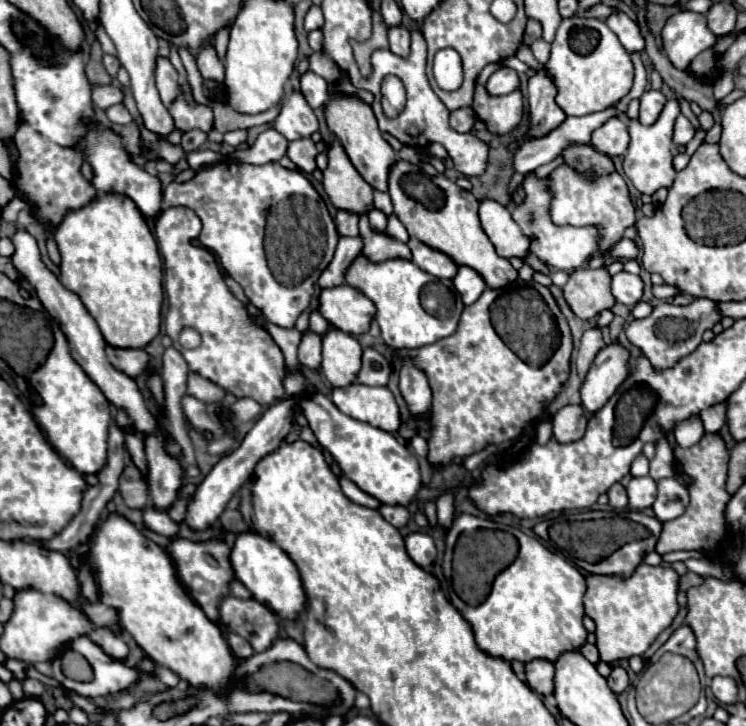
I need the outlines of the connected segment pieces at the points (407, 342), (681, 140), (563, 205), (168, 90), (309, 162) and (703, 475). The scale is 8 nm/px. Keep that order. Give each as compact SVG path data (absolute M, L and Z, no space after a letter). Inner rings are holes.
M358 254L352 264L348 266L346 274L344 274L344 284L360 290L368 300L374 302L376 306L376 322L380 326L382 332L382 340L396 350L414 350L414 348L422 348L426 344L432 344L440 338L450 336L460 320L462 314L462 300L456 294L456 308L446 308L446 316L444 318L436 318L432 314L428 314L422 308L420 302L420 290L422 286L436 282L438 278L422 272L416 264L412 264L410 260L404 258L390 258L384 262L372 262L370 258L366 258L364 254Z
M680 114L676 118L676 126L674 126L674 144L678 146L686 146L694 136L694 126Z
M560 166L550 174L550 188L554 192L554 200L552 200L552 222L558 226L564 224L572 224L572 226L586 226L586 224L594 224L596 228L600 228L600 252L608 250L610 244L618 242L624 234L624 228L634 224L634 204L630 200L628 194L628 186L624 182L624 178L614 172L610 176L602 176L596 178L594 182L590 180L582 180L572 168L568 166Z
M158 56L158 60L156 60L156 88L166 106L178 94L178 72L172 66L172 62L164 56Z
M300 138L288 144L288 158L306 174L312 174L316 170L316 144L312 138Z
M704 434L702 440L692 448L676 448L674 458L676 468L692 476L692 484L688 488L690 506L682 516L664 522L664 530L656 544L656 552L666 554L674 550L706 550L712 556L718 556L730 546L724 528L724 506L730 500L730 494L724 488L728 470L728 450L724 446L724 440L718 434Z

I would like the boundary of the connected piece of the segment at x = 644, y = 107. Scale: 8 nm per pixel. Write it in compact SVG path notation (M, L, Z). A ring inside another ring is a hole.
M646 90L640 98L640 116L638 122L644 126L650 126L656 122L656 118L660 116L662 108L666 104L666 96L660 90Z

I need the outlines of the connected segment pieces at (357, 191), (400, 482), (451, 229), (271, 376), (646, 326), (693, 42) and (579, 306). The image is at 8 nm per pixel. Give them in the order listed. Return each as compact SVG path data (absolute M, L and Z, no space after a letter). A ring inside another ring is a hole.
M332 136L328 146L328 168L324 170L324 190L336 208L368 212L372 208L372 186L352 168L346 150Z
M312 392L308 398L302 398L300 408L308 418L308 424L320 446L332 454L332 458L338 462L342 474L348 480L352 480L366 494L378 498L382 504L408 506L408 502L422 486L418 462L408 446L404 446L390 432L384 432L380 428L352 420L350 416L342 414L332 404L332 400L320 392Z
M398 160L392 170L390 170L390 198L392 198L392 204L394 204L394 214L398 216L398 220L406 226L408 234L420 242L424 242L426 246L446 254L448 258L452 258L452 262L456 266L468 266L472 270L476 270L488 288L492 290L498 290L498 288L506 288L508 284L516 282L518 280L518 272L512 268L510 260L502 258L496 254L492 242L488 240L488 236L484 234L484 230L480 228L480 220L478 220L478 200L468 192L468 190L462 190L460 186L456 186L452 180L448 180L444 174L438 174L438 176L432 177L432 182L442 190L444 194L444 204L440 210L426 210L420 202L408 198L402 190L402 178L406 174L412 172L412 164L410 162L404 162L404 160Z
M184 206L166 208L156 218L154 234L156 234L158 250L164 258L164 292L168 298L168 312L164 316L166 334L172 338L172 346L184 356L184 360L188 362L192 372L216 382L218 386L222 386L224 390L232 392L238 398L246 396L246 398L256 400L262 406L270 406L276 400L284 398L284 372L286 372L284 354L278 348L278 344L274 342L274 338L266 332L266 328L258 326L256 320L248 314L246 306L228 290L214 256L206 248L192 244L192 240L198 238L200 228L202 228L202 224L200 224L198 216L190 208L184 208ZM184 328L198 330L198 334L202 336L202 344L198 348L186 350L180 346L178 336Z
M698 298L688 306L660 302L652 308L650 316L626 324L624 332L626 338L634 346L638 346L652 360L652 364L656 364L656 368L670 368L672 364L676 364L676 360L680 360L680 356L686 356L692 350L696 350L696 346L702 342L702 332L712 328L712 324L716 324L720 318L722 316L716 310L716 302L708 298Z
M678 12L668 18L662 30L662 46L668 60L686 70L690 62L716 42L716 34L706 26L706 16L698 12Z
M578 268L570 274L566 282L564 300L580 320L590 320L606 308L614 306L614 296L610 294L610 274L606 268Z

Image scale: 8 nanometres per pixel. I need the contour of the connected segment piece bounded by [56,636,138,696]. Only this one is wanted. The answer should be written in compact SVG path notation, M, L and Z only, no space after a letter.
M78 636L70 642L70 648L80 652L92 666L94 678L90 682L76 682L66 678L60 670L56 670L56 680L70 692L80 696L108 696L116 692L124 692L138 682L138 672L134 668L124 666L124 662L110 658L104 654L100 646L96 646L88 636Z

